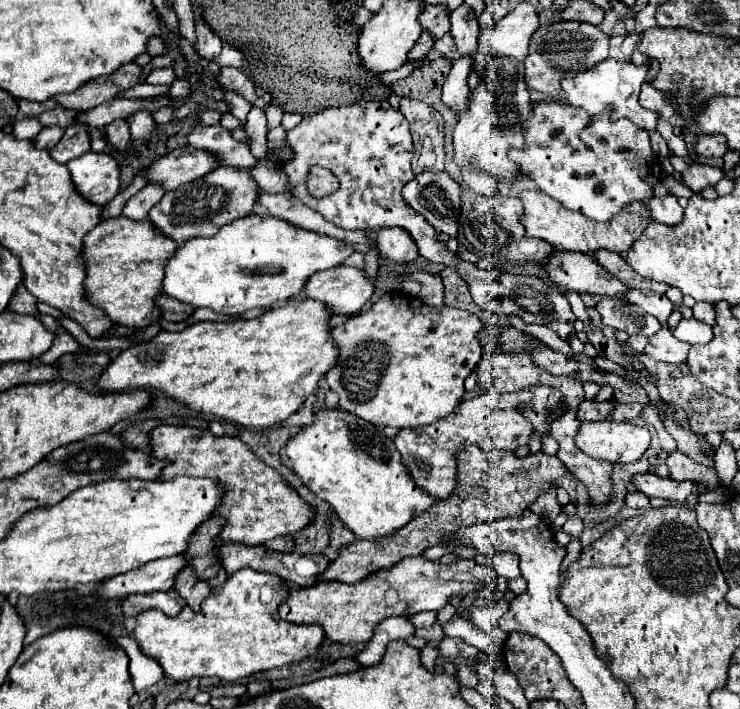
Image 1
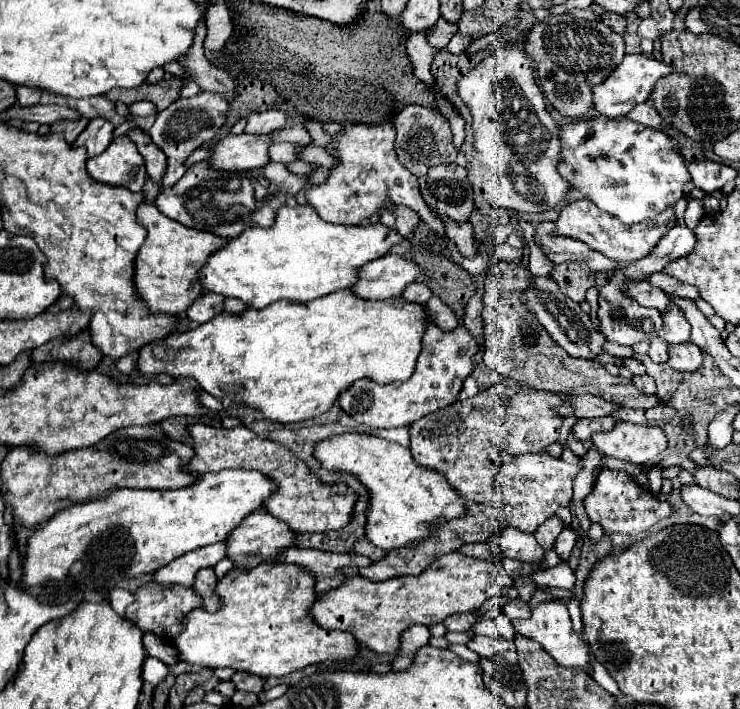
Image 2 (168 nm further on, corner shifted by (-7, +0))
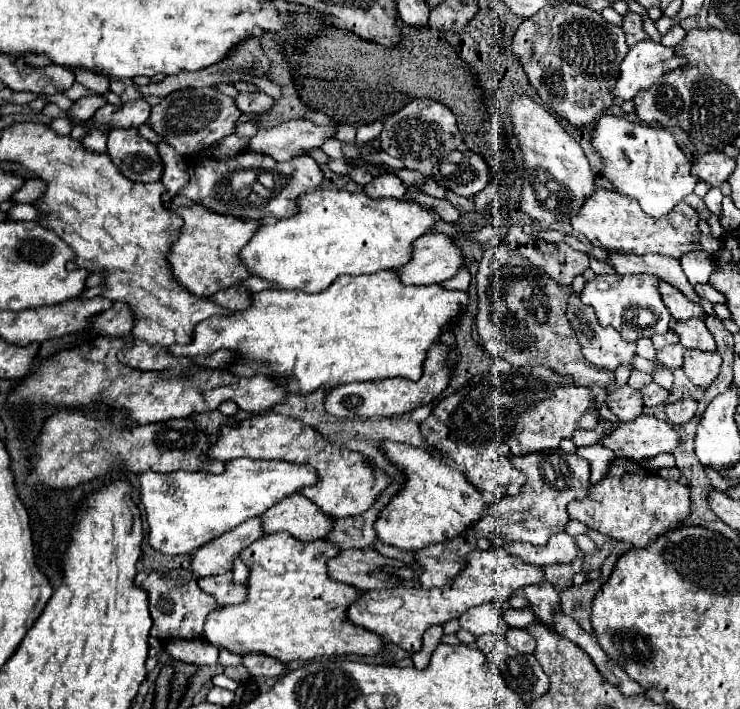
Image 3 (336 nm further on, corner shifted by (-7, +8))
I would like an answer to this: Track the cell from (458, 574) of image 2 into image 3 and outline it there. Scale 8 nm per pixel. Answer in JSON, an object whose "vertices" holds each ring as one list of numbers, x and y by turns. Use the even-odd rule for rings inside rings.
{"vertices":[[485,549,485,551,473,551,467,557,467,563,463,569,443,587,409,587,409,585,397,585,387,589,375,589,375,591,363,591,355,603,347,607,347,617,353,625,365,627,379,635,381,639,387,639,395,645,399,645,405,651,415,653,421,649,421,635,431,625,443,625,449,619,461,617,469,607,477,607,487,601,507,601,509,595,521,587,541,583,543,567,527,565,519,557,507,555,505,549]]}

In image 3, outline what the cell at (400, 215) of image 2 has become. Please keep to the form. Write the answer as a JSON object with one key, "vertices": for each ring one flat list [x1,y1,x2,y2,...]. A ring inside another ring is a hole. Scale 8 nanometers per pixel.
{"vertices":[[381,175,381,177,375,177,369,185,365,185,365,193,373,199,381,199,381,197,405,199,405,191,407,187,397,175]]}

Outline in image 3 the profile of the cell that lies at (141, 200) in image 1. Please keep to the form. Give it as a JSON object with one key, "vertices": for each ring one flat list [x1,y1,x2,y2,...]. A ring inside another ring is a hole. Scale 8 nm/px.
{"vertices":[[177,91,165,97,157,107,151,109,149,125,157,135,165,139,179,155,201,153,219,139,235,131,235,121,241,117,241,111,235,107,235,101,219,91]]}

